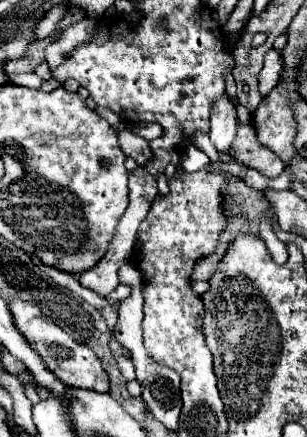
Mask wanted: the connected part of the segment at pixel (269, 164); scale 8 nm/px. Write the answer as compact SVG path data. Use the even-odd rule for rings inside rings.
M238 124L238 134L232 144L232 156L248 168L258 170L262 176L276 178L284 170L284 162L276 158L276 154L268 152L268 148L260 146L252 124Z

